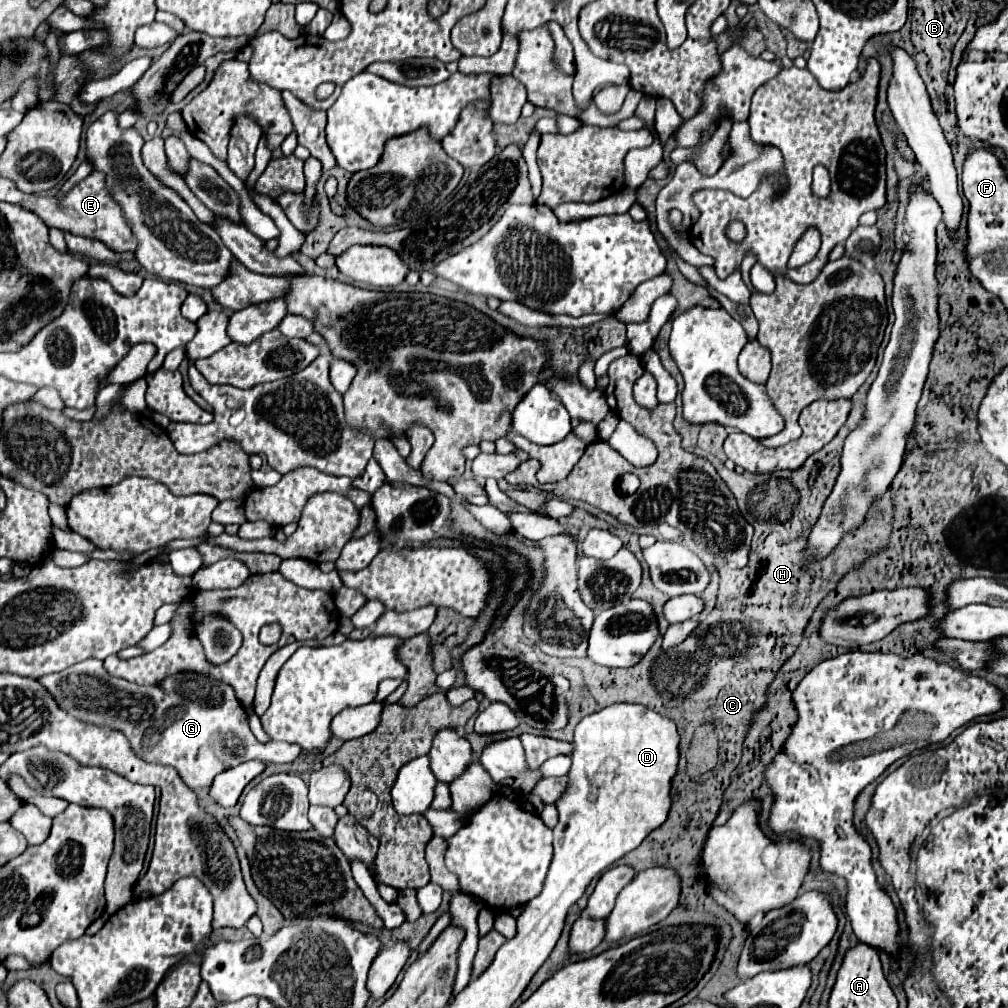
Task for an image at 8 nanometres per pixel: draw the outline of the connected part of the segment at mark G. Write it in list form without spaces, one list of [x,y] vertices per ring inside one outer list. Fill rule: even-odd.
[[[90,658],[62,672],[42,676],[40,682],[54,694],[60,706],[66,706],[70,714],[86,718],[92,724],[110,726],[124,732],[136,756],[142,756],[148,762],[174,766],[190,788],[210,788],[216,774],[234,768],[246,760],[266,760],[266,744],[260,744],[254,738],[248,724],[248,714],[236,700],[232,686],[216,680],[206,672],[178,672],[164,678],[162,684],[138,686],[128,680],[110,676],[100,660]]]

